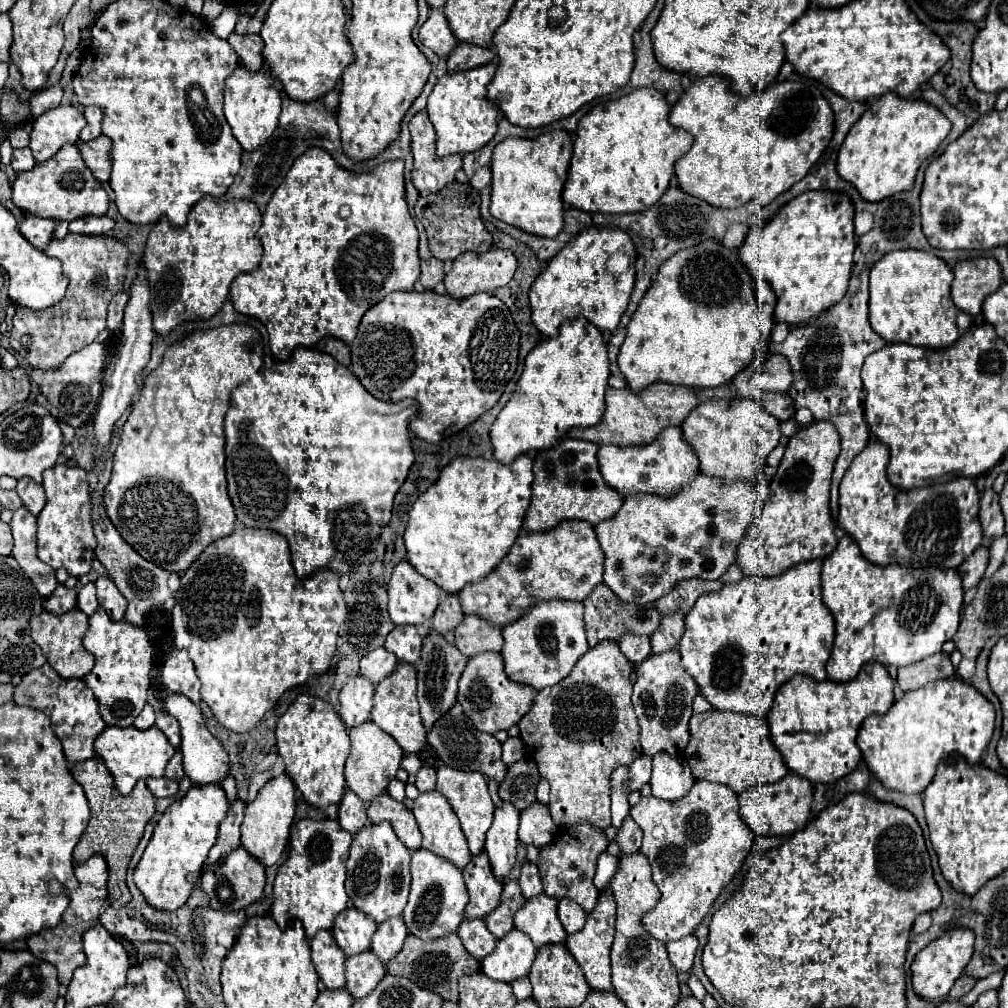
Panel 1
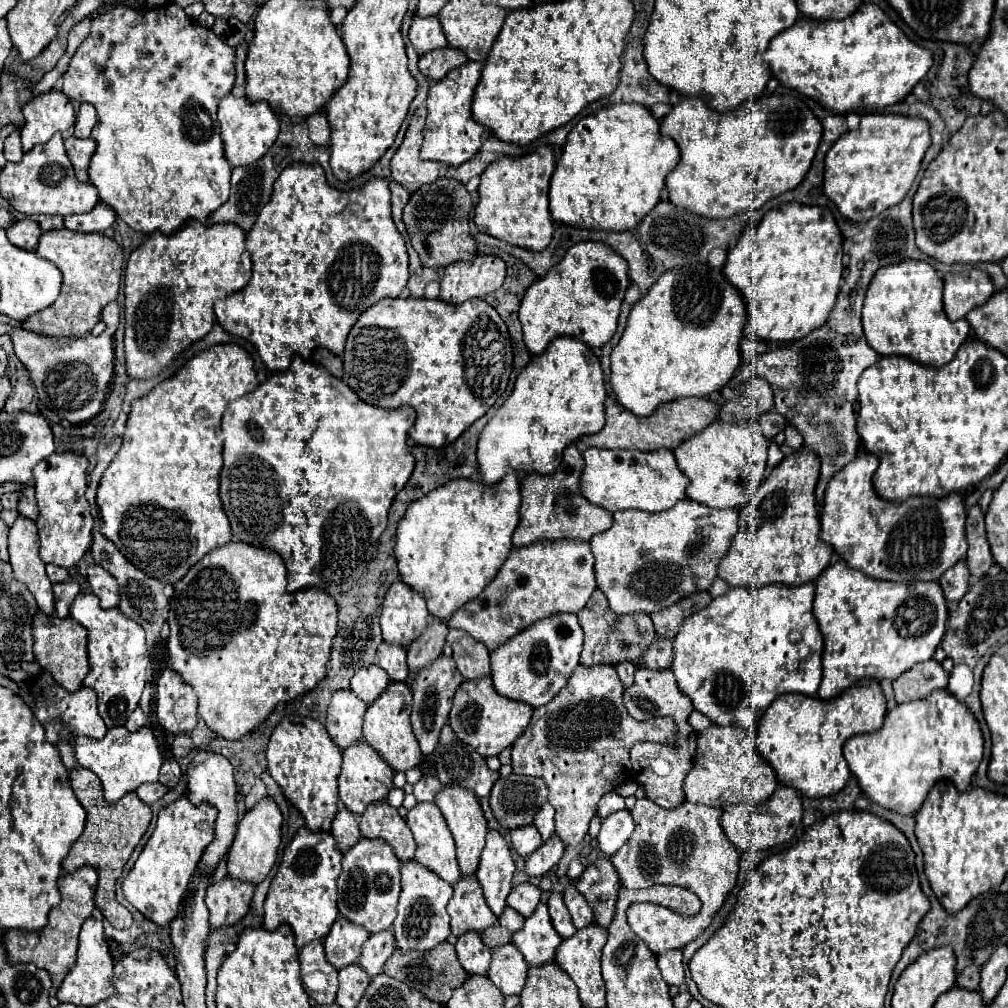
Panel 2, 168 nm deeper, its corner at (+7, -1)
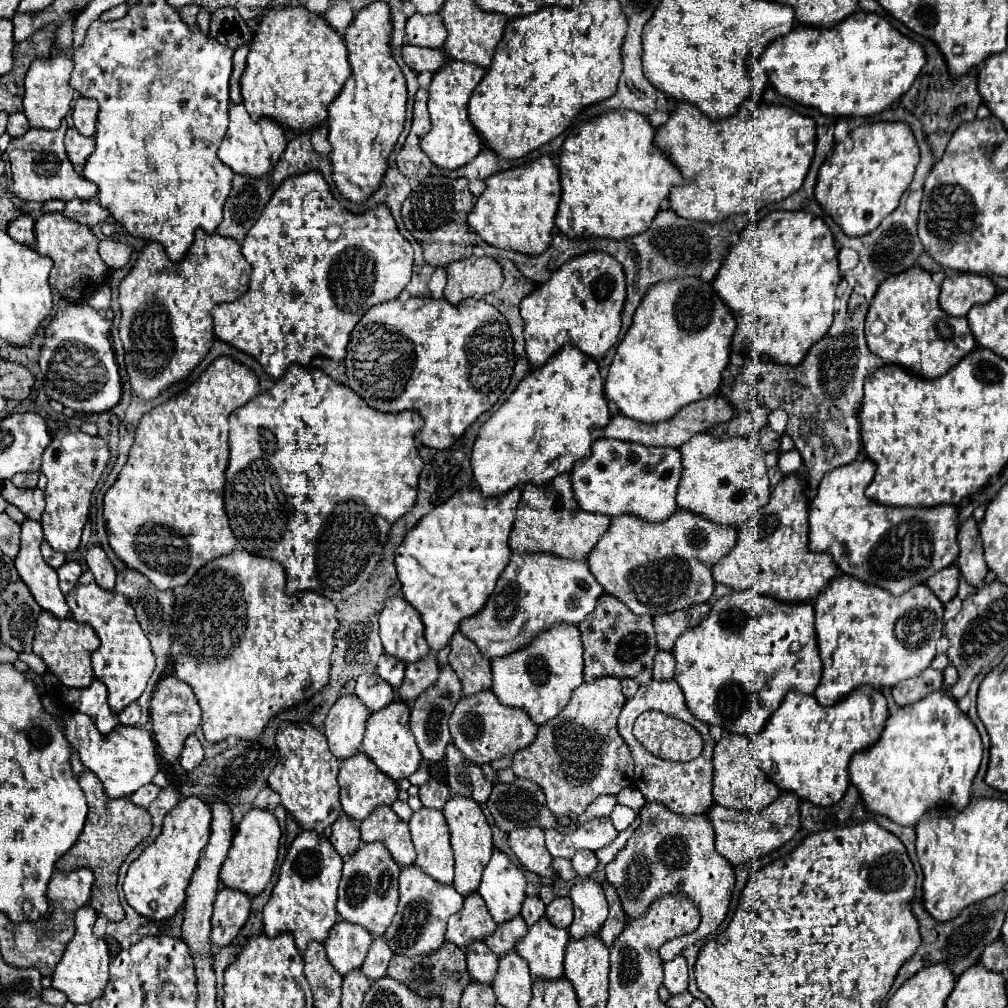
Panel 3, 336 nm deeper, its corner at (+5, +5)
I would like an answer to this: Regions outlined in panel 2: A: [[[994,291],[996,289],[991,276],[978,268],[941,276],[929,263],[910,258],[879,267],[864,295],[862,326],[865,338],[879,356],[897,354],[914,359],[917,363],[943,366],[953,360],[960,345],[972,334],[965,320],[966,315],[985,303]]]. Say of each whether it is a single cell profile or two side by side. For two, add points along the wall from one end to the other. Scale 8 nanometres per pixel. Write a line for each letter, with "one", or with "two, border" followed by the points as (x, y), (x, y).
A: two, border (941, 276), (943, 281), (942, 306), (944, 313), (951, 320), (964, 320)

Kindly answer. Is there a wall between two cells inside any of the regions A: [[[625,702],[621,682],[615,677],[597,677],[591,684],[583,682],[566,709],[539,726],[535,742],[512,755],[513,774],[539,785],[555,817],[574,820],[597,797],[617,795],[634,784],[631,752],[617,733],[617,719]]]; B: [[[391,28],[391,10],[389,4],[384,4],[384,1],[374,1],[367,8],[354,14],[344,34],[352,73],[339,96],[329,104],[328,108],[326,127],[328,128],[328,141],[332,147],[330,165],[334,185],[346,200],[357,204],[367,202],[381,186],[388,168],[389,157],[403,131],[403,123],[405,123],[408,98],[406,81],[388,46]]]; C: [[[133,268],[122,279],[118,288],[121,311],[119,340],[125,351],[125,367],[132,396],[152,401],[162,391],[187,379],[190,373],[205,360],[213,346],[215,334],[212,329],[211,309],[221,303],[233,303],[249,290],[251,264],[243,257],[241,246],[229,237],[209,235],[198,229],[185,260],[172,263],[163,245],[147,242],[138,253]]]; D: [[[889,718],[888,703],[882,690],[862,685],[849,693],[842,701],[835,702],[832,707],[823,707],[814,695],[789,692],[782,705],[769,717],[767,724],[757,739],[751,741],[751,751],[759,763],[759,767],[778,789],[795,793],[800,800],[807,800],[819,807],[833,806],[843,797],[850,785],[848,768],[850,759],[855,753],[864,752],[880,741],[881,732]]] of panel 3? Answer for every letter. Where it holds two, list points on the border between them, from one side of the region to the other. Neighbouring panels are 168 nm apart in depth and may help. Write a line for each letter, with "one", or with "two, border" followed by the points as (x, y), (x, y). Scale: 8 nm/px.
A: one
B: one
C: one
D: one

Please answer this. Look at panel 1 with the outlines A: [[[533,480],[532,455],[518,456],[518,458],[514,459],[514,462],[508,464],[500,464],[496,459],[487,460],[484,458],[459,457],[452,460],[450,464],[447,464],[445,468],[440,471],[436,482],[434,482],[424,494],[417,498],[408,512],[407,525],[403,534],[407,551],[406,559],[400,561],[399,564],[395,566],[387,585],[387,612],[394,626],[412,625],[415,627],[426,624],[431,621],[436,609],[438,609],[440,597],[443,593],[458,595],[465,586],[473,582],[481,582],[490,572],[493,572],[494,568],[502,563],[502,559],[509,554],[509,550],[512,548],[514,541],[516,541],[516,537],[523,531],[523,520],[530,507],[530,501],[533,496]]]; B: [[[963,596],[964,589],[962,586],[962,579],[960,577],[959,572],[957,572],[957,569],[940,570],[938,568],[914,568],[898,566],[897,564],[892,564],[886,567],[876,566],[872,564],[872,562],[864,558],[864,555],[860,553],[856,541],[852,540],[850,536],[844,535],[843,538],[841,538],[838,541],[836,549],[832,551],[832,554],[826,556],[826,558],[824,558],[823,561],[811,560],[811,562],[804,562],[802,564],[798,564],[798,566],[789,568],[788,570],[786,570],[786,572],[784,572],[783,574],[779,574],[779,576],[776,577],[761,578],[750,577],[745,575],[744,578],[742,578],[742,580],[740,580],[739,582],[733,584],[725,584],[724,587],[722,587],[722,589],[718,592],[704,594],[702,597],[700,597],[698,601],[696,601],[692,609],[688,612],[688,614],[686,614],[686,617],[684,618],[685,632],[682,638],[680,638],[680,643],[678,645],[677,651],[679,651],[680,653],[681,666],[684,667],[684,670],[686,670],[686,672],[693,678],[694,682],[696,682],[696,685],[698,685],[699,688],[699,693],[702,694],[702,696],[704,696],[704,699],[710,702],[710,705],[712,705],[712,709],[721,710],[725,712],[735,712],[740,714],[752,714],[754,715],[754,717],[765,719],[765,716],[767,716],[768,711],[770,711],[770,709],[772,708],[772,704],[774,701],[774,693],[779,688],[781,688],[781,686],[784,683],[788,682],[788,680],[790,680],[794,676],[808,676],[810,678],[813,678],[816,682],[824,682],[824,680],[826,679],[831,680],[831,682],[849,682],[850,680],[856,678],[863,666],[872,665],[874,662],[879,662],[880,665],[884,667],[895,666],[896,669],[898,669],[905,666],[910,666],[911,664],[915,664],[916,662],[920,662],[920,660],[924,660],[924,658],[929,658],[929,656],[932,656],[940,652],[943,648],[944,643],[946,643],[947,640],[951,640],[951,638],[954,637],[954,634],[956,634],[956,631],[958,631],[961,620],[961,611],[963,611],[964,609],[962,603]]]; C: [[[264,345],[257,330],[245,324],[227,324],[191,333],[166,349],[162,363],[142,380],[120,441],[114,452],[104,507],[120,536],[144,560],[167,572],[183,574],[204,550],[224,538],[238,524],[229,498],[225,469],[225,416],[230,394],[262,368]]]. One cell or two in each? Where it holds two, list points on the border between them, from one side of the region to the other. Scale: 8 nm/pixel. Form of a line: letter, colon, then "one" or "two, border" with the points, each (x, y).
A: two, border (406, 558), (420, 574), (431, 579), (443, 592)
B: two, border (822, 561), (821, 600), (834, 623), (832, 646), (825, 665), (827, 678)
C: one

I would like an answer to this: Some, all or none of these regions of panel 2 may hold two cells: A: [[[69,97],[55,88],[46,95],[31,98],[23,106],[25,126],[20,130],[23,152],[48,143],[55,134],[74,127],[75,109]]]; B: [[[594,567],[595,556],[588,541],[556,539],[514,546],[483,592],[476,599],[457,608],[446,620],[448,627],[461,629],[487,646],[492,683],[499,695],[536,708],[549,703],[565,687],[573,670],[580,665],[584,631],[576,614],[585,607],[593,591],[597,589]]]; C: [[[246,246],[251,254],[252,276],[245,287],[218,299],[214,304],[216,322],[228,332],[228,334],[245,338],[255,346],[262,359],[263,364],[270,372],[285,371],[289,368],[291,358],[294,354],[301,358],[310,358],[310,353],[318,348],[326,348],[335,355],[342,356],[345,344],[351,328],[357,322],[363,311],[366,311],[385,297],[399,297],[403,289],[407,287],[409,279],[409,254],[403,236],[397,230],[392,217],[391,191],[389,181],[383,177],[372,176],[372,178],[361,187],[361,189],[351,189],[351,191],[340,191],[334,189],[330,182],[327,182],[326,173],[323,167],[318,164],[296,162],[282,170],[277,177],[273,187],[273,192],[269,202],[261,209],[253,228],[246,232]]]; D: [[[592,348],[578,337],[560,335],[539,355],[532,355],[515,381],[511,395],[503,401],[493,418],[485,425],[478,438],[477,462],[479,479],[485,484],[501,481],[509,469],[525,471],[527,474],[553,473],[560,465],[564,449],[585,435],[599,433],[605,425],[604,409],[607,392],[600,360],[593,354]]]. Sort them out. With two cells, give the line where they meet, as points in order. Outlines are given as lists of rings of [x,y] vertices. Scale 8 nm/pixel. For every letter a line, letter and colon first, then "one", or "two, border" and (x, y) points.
A: one
B: two, border (575, 614), (573, 612), (556, 612), (537, 619), (510, 636), (490, 652)
C: one
D: one

